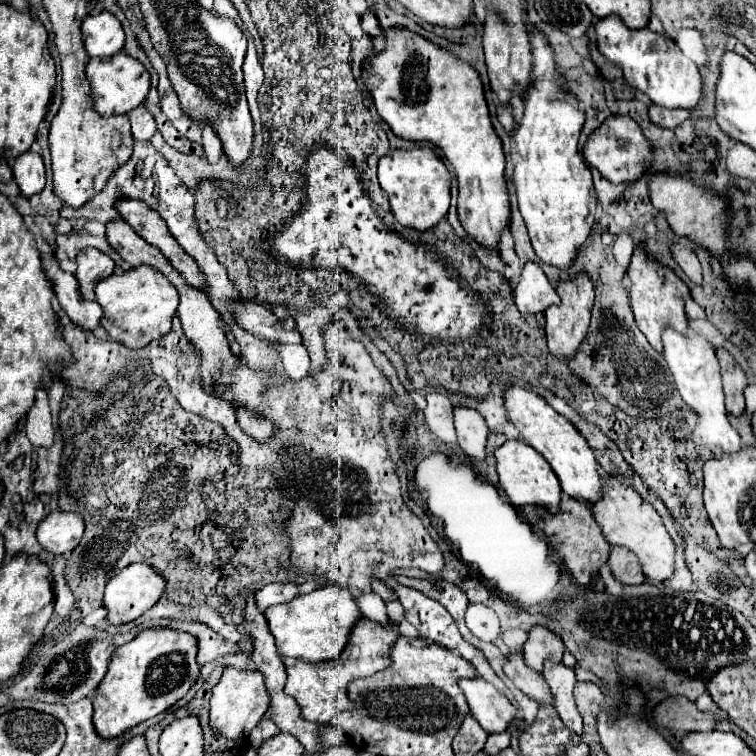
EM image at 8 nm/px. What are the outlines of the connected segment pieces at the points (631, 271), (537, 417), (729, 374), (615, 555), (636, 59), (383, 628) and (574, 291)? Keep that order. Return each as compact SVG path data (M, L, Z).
M636 247L634 249L632 261L628 265L628 275L632 279L630 303L632 303L632 309L634 309L636 325L646 335L650 345L658 353L662 353L662 339L660 339L660 335L662 335L666 325L676 327L676 331L688 331L688 319L686 319L684 303L690 297L690 291L682 283L682 279L676 277L676 273L670 267L664 267L662 263L648 259L644 247Z
M508 385L502 393L502 399L504 399L508 421L514 423L520 437L524 437L524 441L532 445L550 463L550 467L560 479L562 491L570 497L594 503L600 497L602 477L596 471L596 459L594 459L592 449L588 447L586 439L576 431L576 427L566 417L556 413L546 403L544 397L532 391L526 391L518 385Z
M726 349L716 351L720 359L720 373L724 383L724 395L726 395L726 411L734 417L742 415L744 411L744 389L748 385L748 379L740 365L734 361L734 357Z
M612 547L612 553L610 553L608 563L610 563L610 569L612 569L614 577L620 583L640 585L644 581L642 567L640 567L636 555L632 555L632 551L628 551L624 547Z
M608 15L604 19L600 19L596 25L596 47L598 51L614 65L622 67L624 71L624 81L634 87L640 93L646 93L652 103L656 105L664 105L664 107L672 107L672 109L694 109L700 99L702 99L702 77L698 67L678 49L678 45L664 35L652 33L650 29L630 29L622 23L620 15Z
M360 617L356 621L356 625L352 627L352 633L350 633L350 639L348 639L344 651L336 659L332 659L328 663L296 661L296 663L288 665L286 667L288 681L286 681L284 691L296 699L296 703L302 709L302 717L316 717L314 721L318 721L318 723L330 723L338 711L354 707L348 697L348 685L354 679L368 677L368 675L374 675L374 673L390 667L390 649L398 637L400 637L400 633L394 627Z
M576 275L576 279L568 283L558 283L556 291L562 299L562 303L556 307L550 307L546 311L546 337L548 337L548 349L550 353L558 357L574 357L580 343L584 341L588 327L590 327L590 311L594 305L594 289L588 275Z

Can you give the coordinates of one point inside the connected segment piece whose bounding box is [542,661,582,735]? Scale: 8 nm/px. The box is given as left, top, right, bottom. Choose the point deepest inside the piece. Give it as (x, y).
(560, 679)

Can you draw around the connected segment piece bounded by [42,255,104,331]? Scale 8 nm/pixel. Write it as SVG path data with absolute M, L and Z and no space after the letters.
M42 255L44 269L54 283L58 305L68 313L68 317L84 331L96 331L102 319L102 307L96 301L82 299L78 281L74 275L60 269L54 255Z

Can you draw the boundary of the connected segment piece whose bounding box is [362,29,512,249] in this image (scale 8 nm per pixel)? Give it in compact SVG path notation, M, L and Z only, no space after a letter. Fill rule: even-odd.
M390 29L386 33L386 51L368 57L362 77L372 91L378 115L390 125L396 137L408 141L428 141L444 151L458 177L458 219L464 231L484 249L496 249L502 231L510 225L512 219L504 177L506 157L502 151L502 141L490 121L480 77L472 69L472 65L448 51L438 49L436 45L408 29Z

